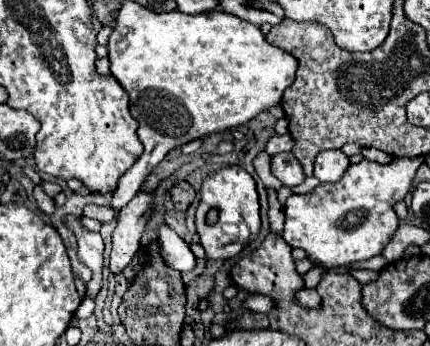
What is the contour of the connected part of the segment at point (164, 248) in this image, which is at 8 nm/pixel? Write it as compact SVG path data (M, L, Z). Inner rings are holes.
M169 224L157 226L157 242L159 242L159 254L163 262L179 272L189 272L195 268L195 256L189 248L189 244L177 236L177 232Z

